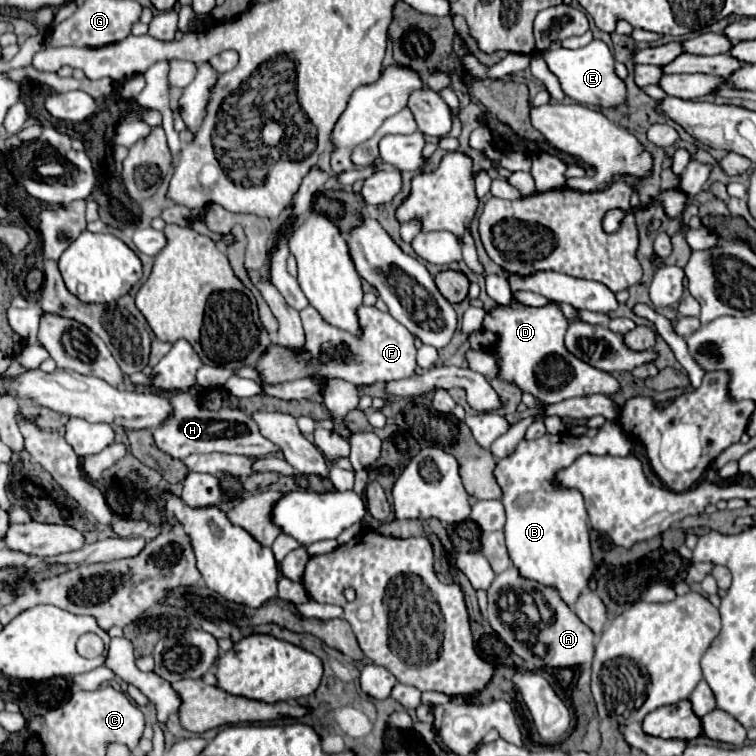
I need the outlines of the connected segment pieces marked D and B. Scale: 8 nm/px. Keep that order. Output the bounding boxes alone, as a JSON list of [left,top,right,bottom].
[[483,298,619,412],[493,422,631,606]]

